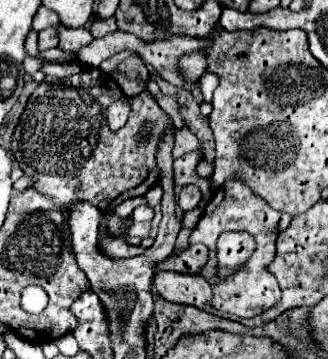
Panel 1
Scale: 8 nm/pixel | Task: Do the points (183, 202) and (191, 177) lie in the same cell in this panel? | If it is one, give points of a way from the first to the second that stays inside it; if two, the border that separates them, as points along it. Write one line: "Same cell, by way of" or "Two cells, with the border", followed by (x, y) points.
Two cells, with the border (182, 187), (196, 184), (200, 188), (201, 192), (203, 193), (203, 197), (198, 206)

